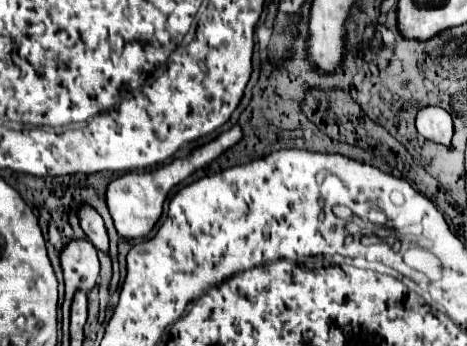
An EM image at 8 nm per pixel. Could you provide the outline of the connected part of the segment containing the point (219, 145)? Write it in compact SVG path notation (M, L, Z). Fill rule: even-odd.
M235 125L233 129L229 131L223 131L217 139L213 139L211 143L207 145L201 145L201 147L195 147L187 157L183 159L175 159L173 163L165 165L165 167L159 167L155 171L149 171L149 173L127 173L123 177L117 177L113 179L109 185L107 185L107 207L109 207L109 213L115 221L115 229L121 237L127 237L127 239L139 239L139 237L145 237L153 225L157 223L161 211L163 211L163 203L169 195L169 191L181 183L183 179L187 179L195 169L211 163L215 157L219 157L225 149L233 147L237 141L241 139L241 129L239 125Z

